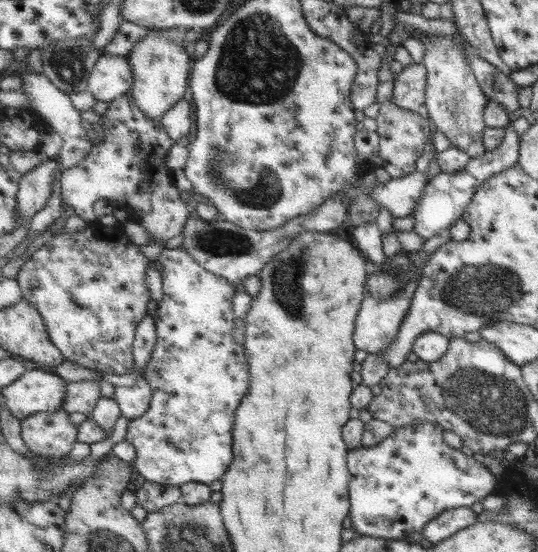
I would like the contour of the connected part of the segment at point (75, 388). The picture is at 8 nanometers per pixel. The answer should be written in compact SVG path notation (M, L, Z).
M98 381L69 382L67 384L66 404L64 404L63 409L70 414L80 412L90 416L100 397L102 394L100 394Z

